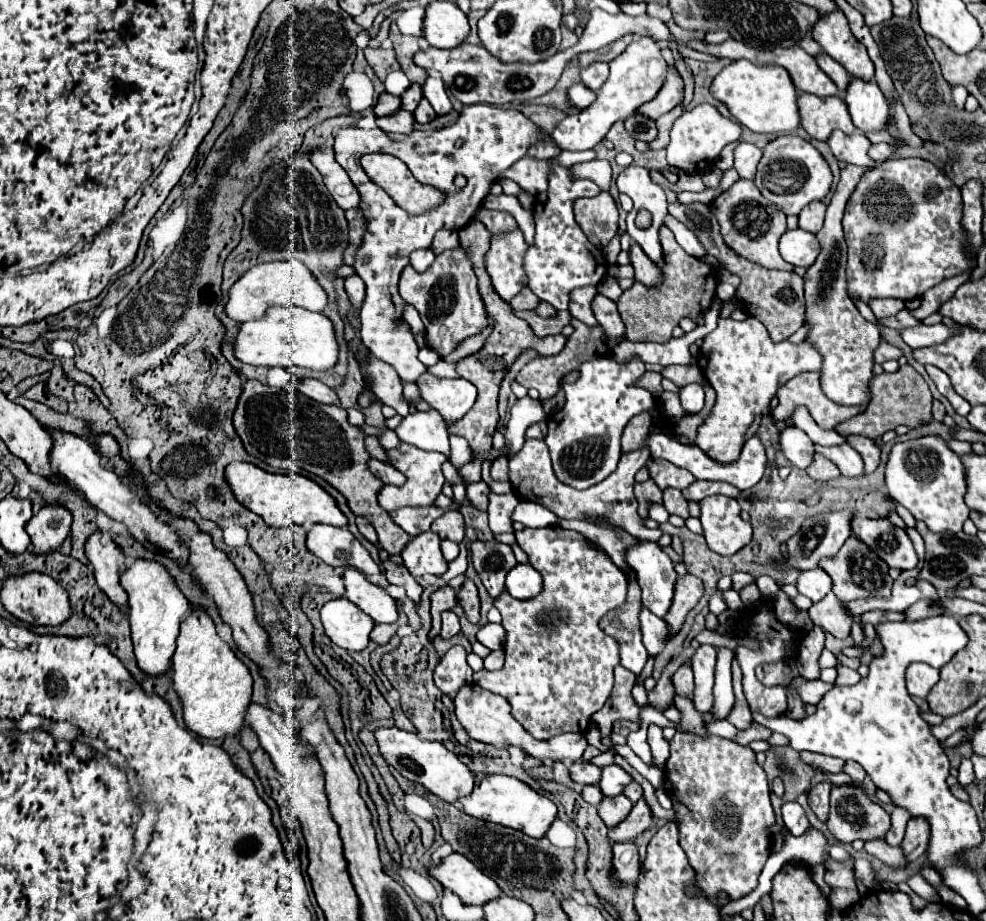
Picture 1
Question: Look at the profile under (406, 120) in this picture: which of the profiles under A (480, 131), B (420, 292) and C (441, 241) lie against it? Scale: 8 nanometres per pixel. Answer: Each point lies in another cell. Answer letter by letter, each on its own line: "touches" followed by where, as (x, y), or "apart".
A: touches (394, 132)
B: apart
C: apart

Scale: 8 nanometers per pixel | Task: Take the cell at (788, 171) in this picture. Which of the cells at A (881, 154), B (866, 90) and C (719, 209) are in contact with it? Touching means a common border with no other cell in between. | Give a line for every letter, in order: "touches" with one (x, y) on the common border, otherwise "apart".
A: apart
B: apart
C: touches (767, 198)

